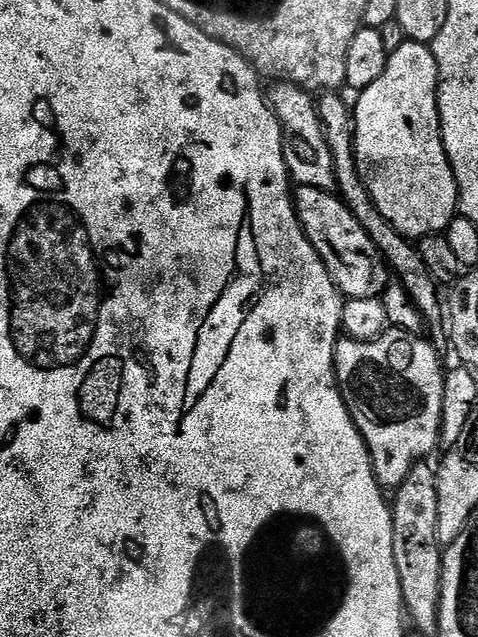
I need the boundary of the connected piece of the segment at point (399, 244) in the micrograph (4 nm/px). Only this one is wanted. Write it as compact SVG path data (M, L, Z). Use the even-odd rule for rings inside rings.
M324 91L319 94L318 100L315 102L317 115L320 117L321 127L324 129L325 141L329 144L330 155L333 156L333 171L336 176L335 192L340 200L346 203L346 207L350 207L354 219L358 219L358 223L362 223L362 227L366 227L366 235L370 235L370 239L375 243L376 250L380 253L385 266L393 274L396 272L400 276L397 277L399 284L403 285L404 290L408 292L410 299L416 304L421 317L424 318L430 329L432 325L432 334L430 334L432 344L437 347L447 346L450 337L446 332L446 309L445 306L444 309L440 306L441 286L432 277L426 263L422 261L417 246L404 234L398 232L390 223L390 219L386 219L386 215L382 215L382 211L378 211L366 183L362 183L362 175L358 171L356 162L354 113L349 102L347 105L339 97L340 95L336 91Z

